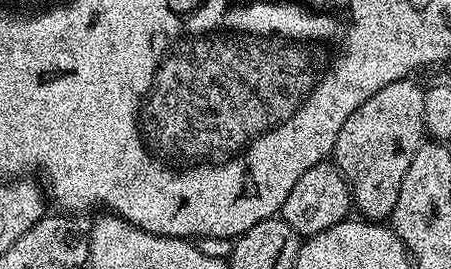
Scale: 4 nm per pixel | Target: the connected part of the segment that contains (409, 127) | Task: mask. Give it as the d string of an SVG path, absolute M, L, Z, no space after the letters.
M409 77L394 81L378 89L370 101L362 101L362 105L346 117L332 150L336 166L350 181L355 210L369 221L384 221L391 216L394 205L398 205L402 177L406 177L414 153L426 139L425 88L414 80Z

